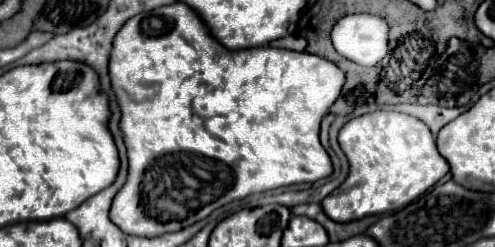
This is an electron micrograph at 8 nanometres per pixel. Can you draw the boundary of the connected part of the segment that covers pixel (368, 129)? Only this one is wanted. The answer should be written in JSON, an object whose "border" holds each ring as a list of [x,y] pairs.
{"border":[[[375,111],[359,115],[341,127],[337,139],[349,161],[349,175],[335,195],[327,195],[321,203],[333,221],[355,221],[401,209],[429,191],[449,171],[447,161],[437,153],[429,127],[405,113]]]}

